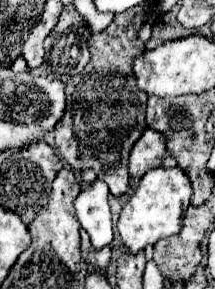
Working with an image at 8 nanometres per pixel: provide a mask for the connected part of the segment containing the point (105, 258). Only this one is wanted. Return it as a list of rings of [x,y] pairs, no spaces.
[[[101,249],[101,251],[91,251],[89,257],[87,257],[87,263],[97,267],[97,269],[105,269],[111,261],[111,249]]]

